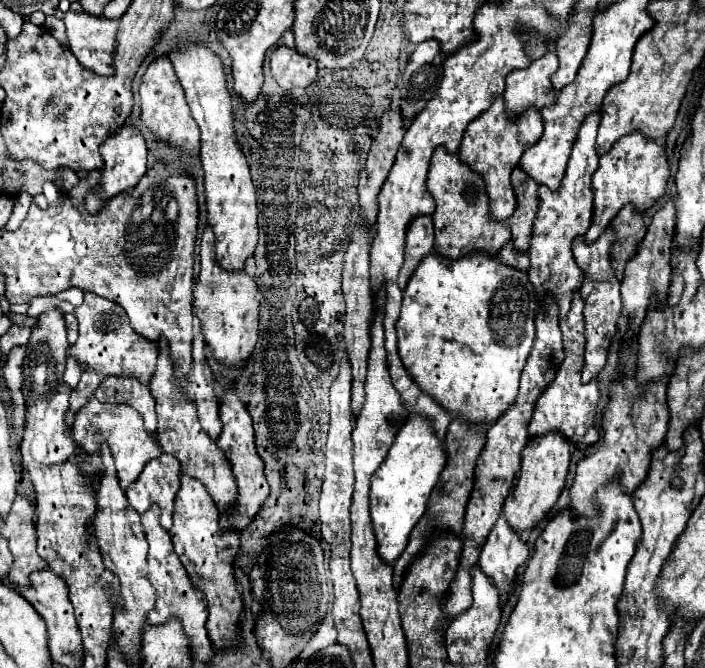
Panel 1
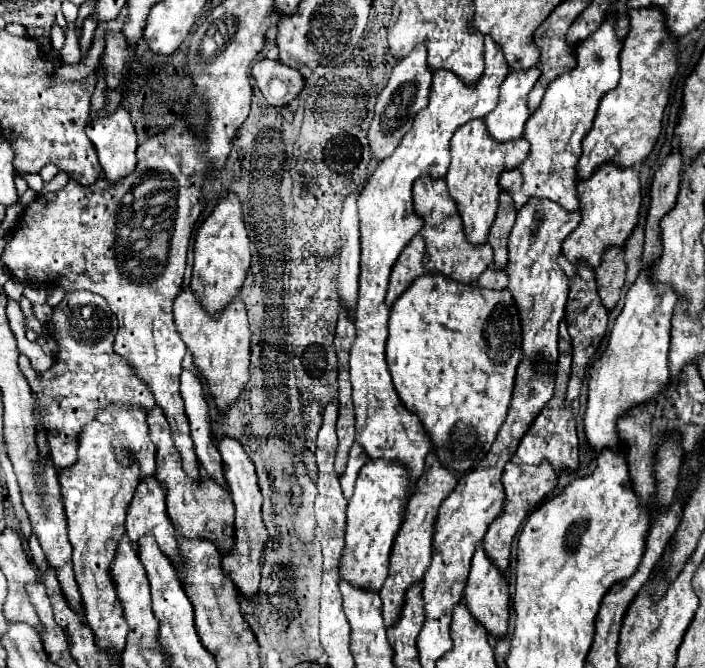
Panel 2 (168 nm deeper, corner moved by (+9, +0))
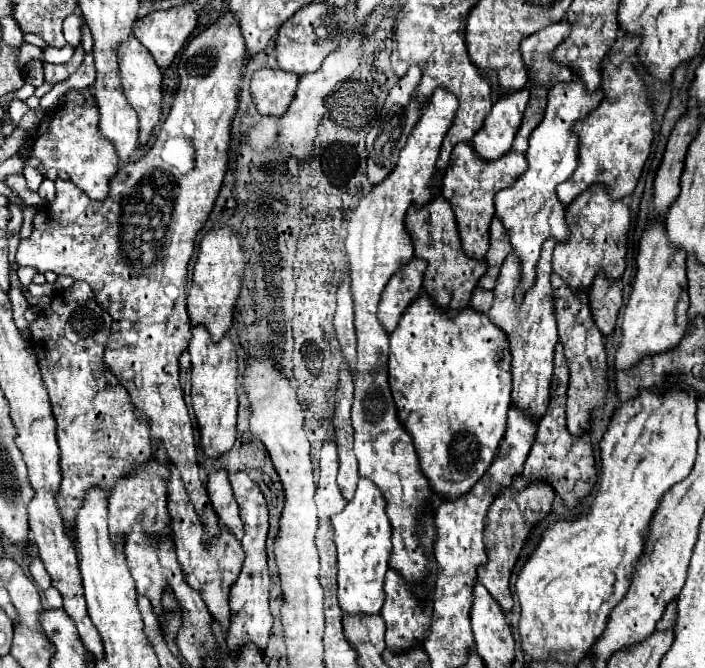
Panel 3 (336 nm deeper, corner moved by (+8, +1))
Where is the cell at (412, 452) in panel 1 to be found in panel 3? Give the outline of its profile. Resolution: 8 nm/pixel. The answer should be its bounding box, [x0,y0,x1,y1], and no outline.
[332,477,390,613]

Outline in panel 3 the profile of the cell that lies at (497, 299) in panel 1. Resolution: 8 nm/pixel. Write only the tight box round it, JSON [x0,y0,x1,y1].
[390,293,512,499]

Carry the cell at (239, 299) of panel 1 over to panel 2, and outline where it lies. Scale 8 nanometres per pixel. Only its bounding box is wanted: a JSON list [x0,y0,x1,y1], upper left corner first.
[173,290,249,412]

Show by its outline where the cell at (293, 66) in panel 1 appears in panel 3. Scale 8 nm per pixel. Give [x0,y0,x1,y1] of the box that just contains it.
[250,67,298,115]

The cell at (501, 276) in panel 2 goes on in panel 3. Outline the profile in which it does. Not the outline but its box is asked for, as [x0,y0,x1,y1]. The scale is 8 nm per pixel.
[470,287,494,311]

